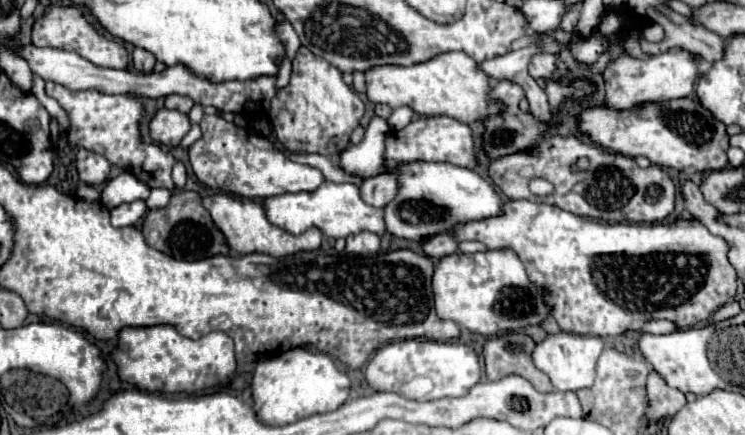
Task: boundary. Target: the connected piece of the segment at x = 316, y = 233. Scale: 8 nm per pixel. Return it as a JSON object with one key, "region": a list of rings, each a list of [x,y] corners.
{"region":[[[215,193],[211,197],[205,197],[203,205],[205,205],[205,209],[209,209],[215,225],[223,231],[229,247],[241,255],[265,253],[265,255],[273,255],[273,257],[285,257],[285,255],[297,253],[297,251],[315,251],[321,245],[323,233],[317,227],[309,227],[301,235],[291,235],[285,229],[269,223],[263,203],[259,203],[259,201],[237,199],[227,193]]]}

